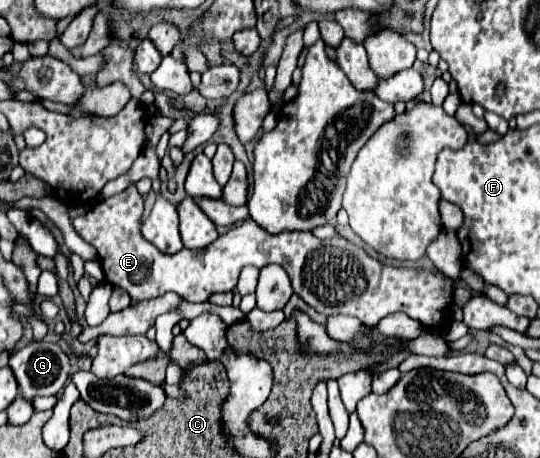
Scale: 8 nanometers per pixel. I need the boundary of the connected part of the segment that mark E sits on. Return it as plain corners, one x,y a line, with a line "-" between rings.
129,187
123,193
103,199
87,214
72,220
75,231
97,249
105,279
125,289
135,303
159,297
167,291
173,291
191,303
205,303
213,293
233,291
241,269
245,265
255,265
263,267
257,285
257,307
263,311
283,309
295,291
315,311
323,315
351,315
357,317
363,325
377,325
383,317
397,311
407,313
425,329
443,331
451,321
449,308
452,303
453,281
441,271
423,267
387,267
343,237
319,241
309,231
269,235
253,221
245,221
233,227
229,233
221,235
205,249
181,249
175,255
163,255
161,251
157,251
157,247
143,239
141,213
143,197
137,193
135,187

